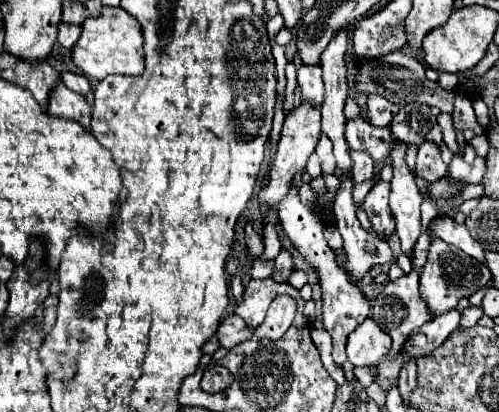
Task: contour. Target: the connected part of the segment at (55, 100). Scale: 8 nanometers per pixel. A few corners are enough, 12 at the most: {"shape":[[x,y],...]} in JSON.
{"shape":[[60,79],[48,113],[90,127],[92,107]]}

